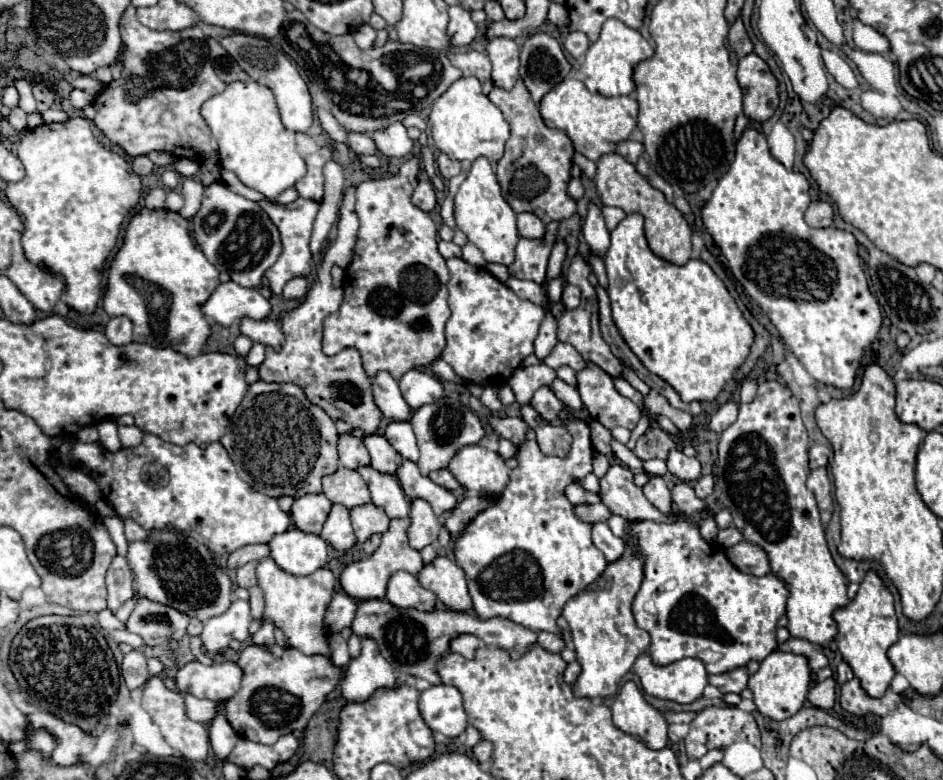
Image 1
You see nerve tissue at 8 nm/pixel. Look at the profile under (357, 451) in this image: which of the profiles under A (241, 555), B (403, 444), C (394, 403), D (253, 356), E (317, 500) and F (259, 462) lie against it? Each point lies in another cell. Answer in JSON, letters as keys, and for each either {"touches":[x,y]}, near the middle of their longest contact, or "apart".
{"A":"apart","B":"apart","C":"apart","D":"apart","E":"apart","F":{"touches":[337,450]}}

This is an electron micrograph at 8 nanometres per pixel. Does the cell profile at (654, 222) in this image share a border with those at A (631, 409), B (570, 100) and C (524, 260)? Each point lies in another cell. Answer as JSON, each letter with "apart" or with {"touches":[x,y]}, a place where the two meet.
{"A":"apart","B":{"touches":[605,153]},"C":"apart"}

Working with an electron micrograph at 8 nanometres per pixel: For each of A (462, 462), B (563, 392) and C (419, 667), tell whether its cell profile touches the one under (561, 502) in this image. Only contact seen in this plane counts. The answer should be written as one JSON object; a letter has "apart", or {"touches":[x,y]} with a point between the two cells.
{"A":{"touches":[506,485]},"B":{"touches":[556,395]},"C":{"touches":[508,619]}}

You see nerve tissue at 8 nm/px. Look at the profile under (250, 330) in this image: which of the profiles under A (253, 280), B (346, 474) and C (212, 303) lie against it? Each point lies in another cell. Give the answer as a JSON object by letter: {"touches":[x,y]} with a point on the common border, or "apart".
{"A":"apart","B":"apart","C":{"touches":[251,317]}}

